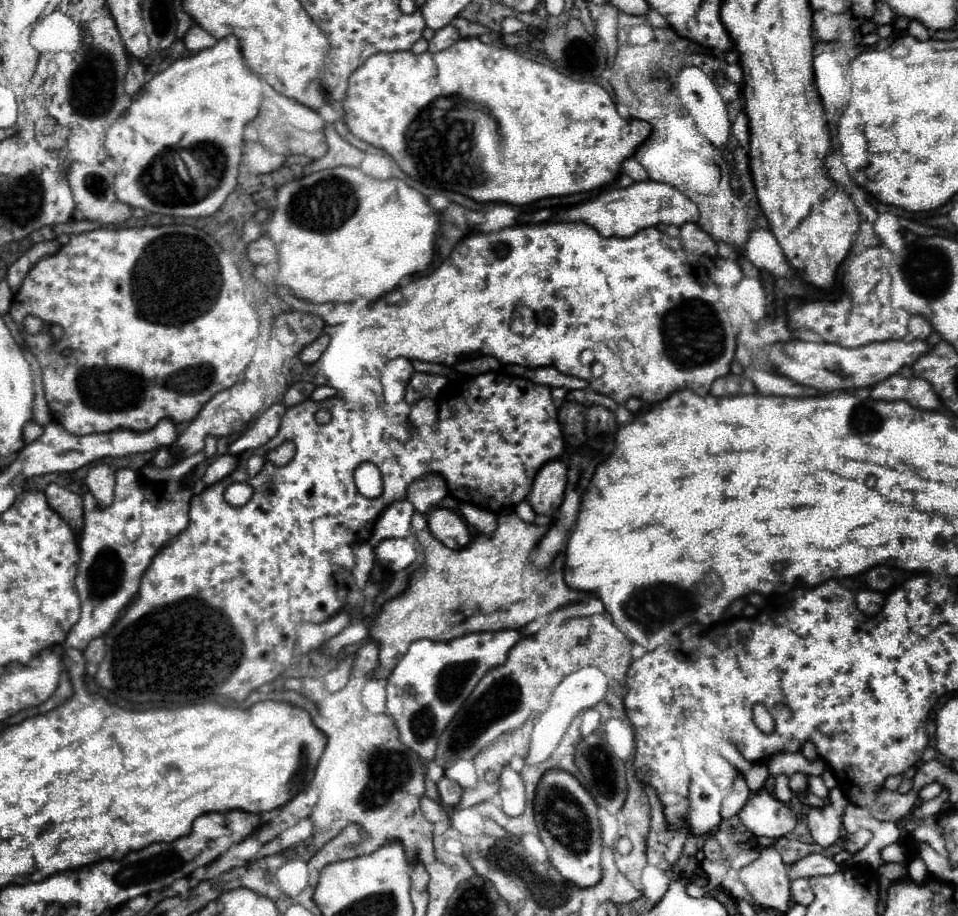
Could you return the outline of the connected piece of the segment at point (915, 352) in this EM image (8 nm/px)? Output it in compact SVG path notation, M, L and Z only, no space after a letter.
M916 339L912 343L906 341L884 341L870 343L856 349L848 349L836 343L808 343L808 341L790 341L776 343L770 347L768 357L778 375L784 375L800 385L814 387L818 391L844 391L858 387L874 387L886 377L898 373L904 365L914 365L918 357L926 355L932 347L928 341Z

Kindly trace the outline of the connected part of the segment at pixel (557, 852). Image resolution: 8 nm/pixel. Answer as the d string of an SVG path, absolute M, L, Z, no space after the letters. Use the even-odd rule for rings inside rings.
M552 769L542 777L538 785L534 811L538 833L548 849L550 863L570 885L580 889L594 887L602 879L602 839L598 823L598 805L590 797L590 793L570 773Z

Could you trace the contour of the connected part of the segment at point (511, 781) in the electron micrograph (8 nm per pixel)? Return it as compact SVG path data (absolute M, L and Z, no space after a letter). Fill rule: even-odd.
M510 767L502 769L500 775L500 797L502 797L502 811L510 817L518 817L526 809L526 793L520 773L512 771Z

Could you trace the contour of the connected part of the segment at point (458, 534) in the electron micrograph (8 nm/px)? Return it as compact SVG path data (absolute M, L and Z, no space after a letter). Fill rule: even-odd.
M432 509L428 517L428 527L432 535L450 549L464 549L472 539L462 517L448 509Z

